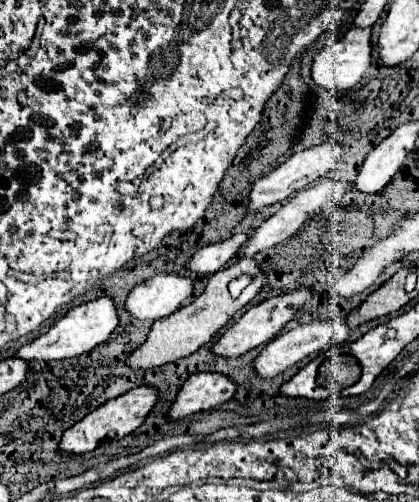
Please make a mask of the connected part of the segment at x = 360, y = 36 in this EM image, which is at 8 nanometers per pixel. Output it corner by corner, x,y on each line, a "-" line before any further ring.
350,28
346,32
346,36
330,46
326,46
322,52
318,52
312,60
312,80
314,84
322,86
324,90
330,90
330,92
342,92
342,90
350,90
354,88
364,72
368,70
370,66
370,60
372,60
372,46
370,46
370,36
372,36
372,30
364,30
364,28

